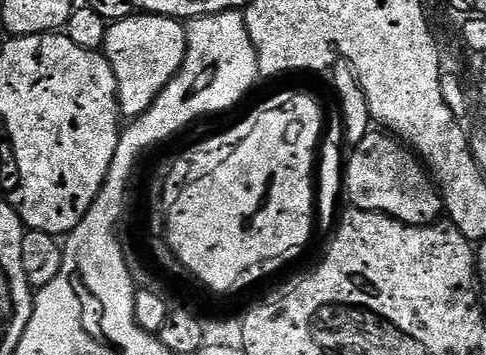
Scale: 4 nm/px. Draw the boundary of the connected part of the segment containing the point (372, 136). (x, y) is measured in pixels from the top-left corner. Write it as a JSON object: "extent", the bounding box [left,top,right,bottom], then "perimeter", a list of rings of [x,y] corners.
{"extent":[345,130,444,224],"perimeter":[[[379,130],[368,131],[361,142],[354,145],[351,157],[345,160],[345,196],[354,207],[364,208],[366,212],[382,212],[403,224],[434,224],[444,215],[443,197],[426,167],[410,147],[404,146],[394,135]]]}

